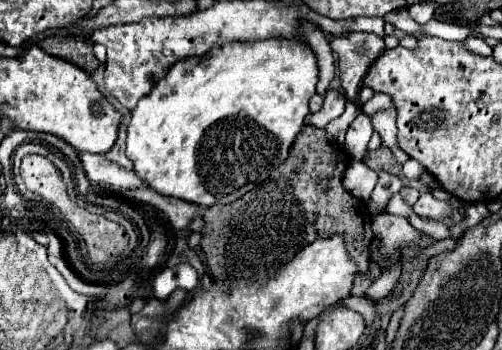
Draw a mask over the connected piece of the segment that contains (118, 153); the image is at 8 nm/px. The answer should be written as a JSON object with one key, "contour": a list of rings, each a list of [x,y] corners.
{"contour":[[[121,124],[121,128],[119,128],[119,138],[117,138],[115,146],[111,148],[111,152],[107,152],[105,156],[107,156],[107,160],[123,166],[125,170],[133,170],[131,160],[127,160],[127,156],[125,156],[125,132],[127,132],[127,130],[125,130],[125,126]]]}

